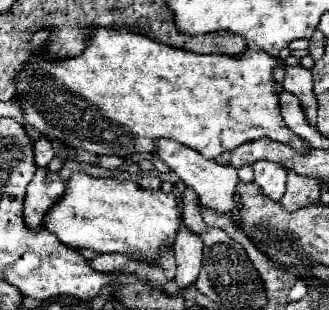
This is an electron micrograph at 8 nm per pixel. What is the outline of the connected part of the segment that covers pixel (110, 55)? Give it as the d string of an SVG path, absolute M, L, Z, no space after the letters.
M95 28L91 30L85 52L77 58L53 62L35 56L35 60L31 60L19 72L17 94L23 96L21 108L31 126L49 138L65 140L69 146L85 148L93 154L155 154L155 142L159 138L169 138L195 148L205 158L217 158L227 150L235 150L243 142L253 142L259 138L269 138L307 154L311 144L291 132L279 114L279 92L273 80L273 68L277 68L277 64L279 60L271 54L263 54L263 50L247 48L239 56L203 56L171 48L127 30Z

